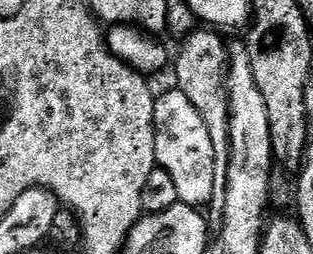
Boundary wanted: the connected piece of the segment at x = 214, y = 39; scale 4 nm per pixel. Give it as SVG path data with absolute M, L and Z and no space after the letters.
M192 30L182 37L183 45L179 48L179 57L174 57L175 80L178 91L193 102L197 108L197 114L201 116L211 139L215 151L215 181L209 205L209 216L212 221L219 222L223 219L223 207L225 206L225 190L227 189L227 130L231 107L229 106L229 94L227 93L227 69L229 67L229 48L223 45L223 40L215 30L199 32Z

